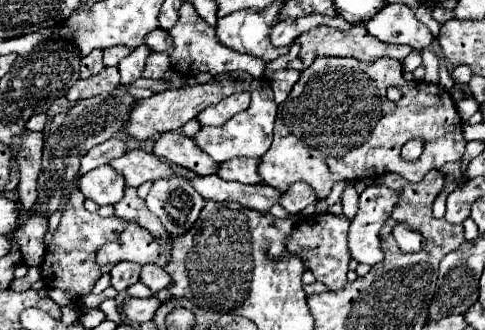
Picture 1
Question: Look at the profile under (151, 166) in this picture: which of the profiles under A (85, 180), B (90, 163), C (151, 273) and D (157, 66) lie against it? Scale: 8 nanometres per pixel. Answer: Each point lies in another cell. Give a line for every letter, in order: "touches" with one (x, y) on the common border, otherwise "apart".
A: touches (118, 173)
B: touches (116, 157)
C: apart
D: apart

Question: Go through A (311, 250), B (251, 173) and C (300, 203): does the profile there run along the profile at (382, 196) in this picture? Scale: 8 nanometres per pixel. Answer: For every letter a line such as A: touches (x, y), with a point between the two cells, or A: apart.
A: touches (346, 239)
B: apart
C: apart

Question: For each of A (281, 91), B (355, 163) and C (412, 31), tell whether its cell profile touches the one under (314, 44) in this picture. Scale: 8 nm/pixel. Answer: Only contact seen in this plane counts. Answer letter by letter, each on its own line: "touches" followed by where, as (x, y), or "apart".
A: touches (295, 69)
B: touches (354, 58)
C: touches (386, 41)

